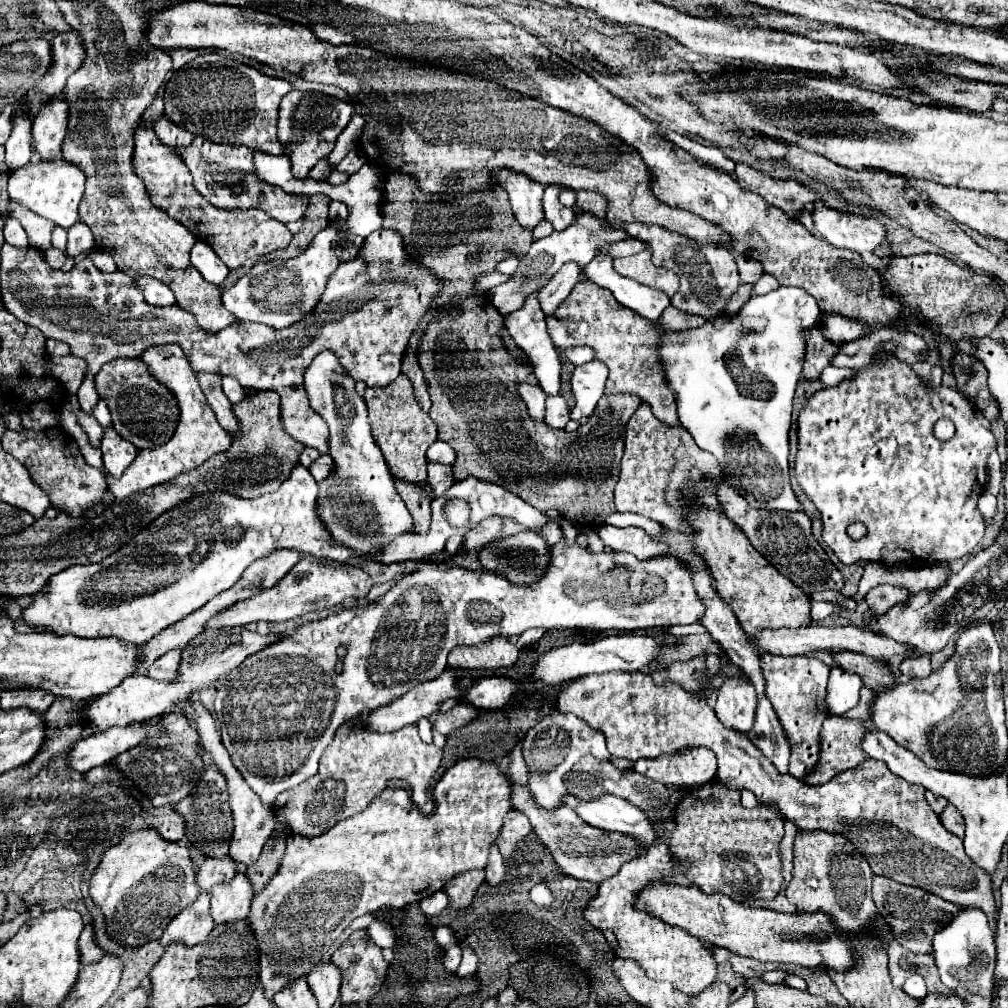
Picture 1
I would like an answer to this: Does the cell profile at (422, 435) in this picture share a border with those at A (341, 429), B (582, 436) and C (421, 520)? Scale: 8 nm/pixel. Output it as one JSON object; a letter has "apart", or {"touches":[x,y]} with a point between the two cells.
{"A":{"touches":[375,441]},"B":{"touches":[433,423]},"C":{"touches":[410,481]}}

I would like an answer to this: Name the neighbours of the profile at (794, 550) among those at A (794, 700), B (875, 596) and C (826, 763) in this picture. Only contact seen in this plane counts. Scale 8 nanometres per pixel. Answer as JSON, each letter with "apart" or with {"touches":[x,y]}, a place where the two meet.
{"A":"apart","B":"apart","C":"apart"}

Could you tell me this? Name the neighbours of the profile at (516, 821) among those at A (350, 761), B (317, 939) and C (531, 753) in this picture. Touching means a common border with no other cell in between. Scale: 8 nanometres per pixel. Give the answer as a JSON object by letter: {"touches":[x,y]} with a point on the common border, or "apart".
{"A":"apart","B":{"touches":[502,825]},"C":"apart"}

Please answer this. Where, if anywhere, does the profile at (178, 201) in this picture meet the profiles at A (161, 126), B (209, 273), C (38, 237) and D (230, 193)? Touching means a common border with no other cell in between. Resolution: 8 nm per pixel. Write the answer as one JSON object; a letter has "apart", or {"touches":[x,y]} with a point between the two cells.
{"A":{"touches":[161,140]},"B":{"touches":[215,253]},"C":"apart","D":{"touches":[220,207]}}

